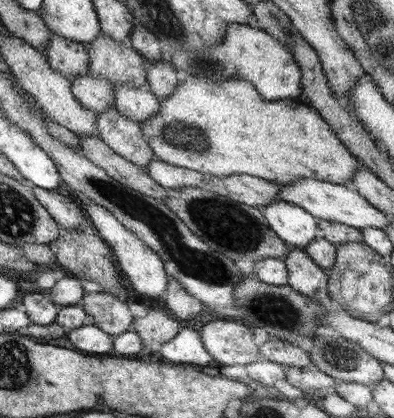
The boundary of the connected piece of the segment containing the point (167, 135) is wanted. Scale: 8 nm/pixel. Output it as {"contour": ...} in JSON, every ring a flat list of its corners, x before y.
{"contour":[[181,76,173,94,162,101,163,106,155,117,138,123,157,158,145,170,149,170,150,177,166,189,205,187,204,174,218,177,246,174,278,185,291,184,298,178,344,185,352,180,361,163,309,104,293,99,269,102,246,80,230,78,217,82,197,76]]}

